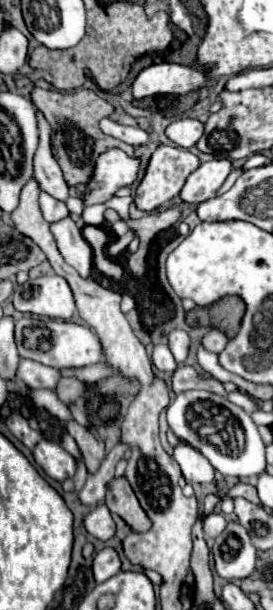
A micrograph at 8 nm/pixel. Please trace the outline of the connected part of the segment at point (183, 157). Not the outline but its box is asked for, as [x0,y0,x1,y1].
[135,144,199,210]

